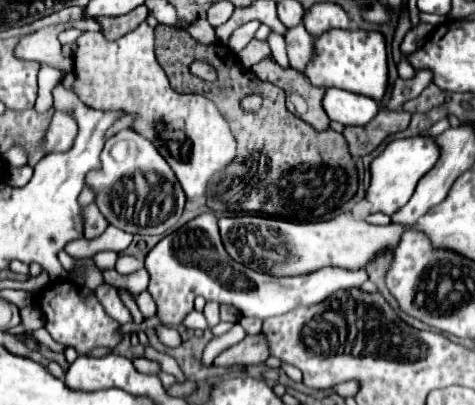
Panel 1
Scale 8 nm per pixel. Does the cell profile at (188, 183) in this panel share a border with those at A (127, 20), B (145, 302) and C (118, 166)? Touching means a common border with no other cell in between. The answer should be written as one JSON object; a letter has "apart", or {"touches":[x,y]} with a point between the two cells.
{"A":{"touches":[122,35]},"B":"apart","C":{"touches":[160,154]}}

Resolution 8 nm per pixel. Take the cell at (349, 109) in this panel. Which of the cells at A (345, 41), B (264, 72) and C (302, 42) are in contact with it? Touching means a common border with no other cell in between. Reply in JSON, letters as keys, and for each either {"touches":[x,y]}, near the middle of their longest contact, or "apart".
{"A":{"touches":[354,92]},"B":{"touches":[323,106]},"C":"apart"}

